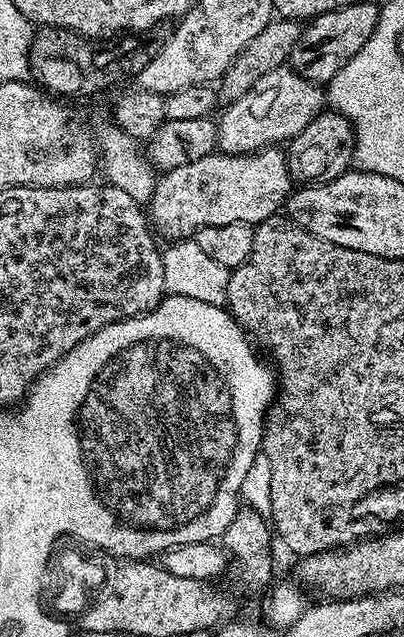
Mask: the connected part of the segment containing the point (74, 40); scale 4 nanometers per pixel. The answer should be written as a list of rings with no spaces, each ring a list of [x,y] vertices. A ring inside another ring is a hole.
[[[160,24],[154,26],[151,30],[145,30],[139,33],[136,33],[134,36],[123,36],[118,40],[112,41],[110,44],[103,44],[103,46],[98,50],[96,43],[92,41],[90,38],[83,38],[79,34],[75,34],[71,30],[66,30],[65,28],[61,28],[60,26],[39,26],[35,31],[35,35],[33,36],[33,40],[31,41],[31,47],[29,48],[29,64],[31,65],[31,78],[34,79],[36,83],[44,91],[50,92],[55,96],[63,96],[59,94],[99,94],[102,90],[107,90],[110,86],[115,86],[118,82],[127,82],[130,80],[138,79],[140,72],[145,68],[145,64],[149,64],[153,60],[153,56],[157,56],[157,52],[161,52],[161,48],[166,44],[169,40],[169,36],[171,35],[172,27],[167,24]]]

